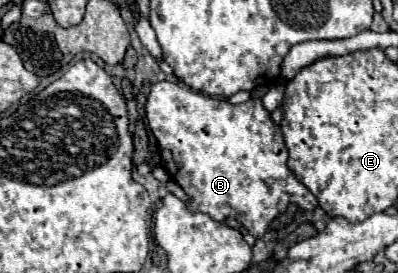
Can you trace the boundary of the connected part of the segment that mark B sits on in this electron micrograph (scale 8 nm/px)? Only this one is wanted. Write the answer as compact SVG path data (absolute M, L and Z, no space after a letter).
M164 80L152 84L146 102L146 118L160 144L162 166L188 194L186 206L192 212L208 214L220 224L224 224L226 218L234 218L244 228L248 228L254 238L262 238L270 222L284 214L290 202L296 202L302 208L316 206L314 194L302 182L298 182L298 178L286 166L288 148L284 144L282 130L270 120L270 114L258 98L250 98L244 104L228 104L220 98L206 96L202 92L194 92Z

